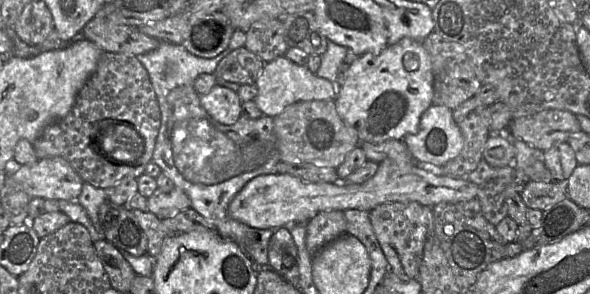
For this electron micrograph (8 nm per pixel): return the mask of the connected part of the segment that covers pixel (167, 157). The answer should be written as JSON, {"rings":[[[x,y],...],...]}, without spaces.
{"rings":[[[162,41],[157,49],[136,56],[149,74],[161,110],[161,125],[151,162],[157,164],[174,185],[188,196],[191,202],[190,209],[212,223],[220,235],[231,239],[241,249],[246,248],[256,267],[267,267],[268,243],[274,230],[253,228],[232,219],[228,214],[228,205],[251,179],[259,175],[277,173],[277,163],[280,158],[274,132],[274,119],[265,115],[258,119],[250,119],[242,113],[236,123],[220,124],[201,106],[200,95],[194,89],[195,79],[201,74],[214,74],[219,62],[230,52],[227,48],[218,56],[205,59],[191,54],[180,45]]]}

